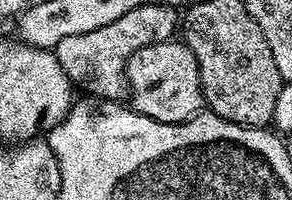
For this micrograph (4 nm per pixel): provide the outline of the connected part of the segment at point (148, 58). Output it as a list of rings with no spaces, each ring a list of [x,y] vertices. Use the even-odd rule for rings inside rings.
[[[168,41],[145,45],[127,63],[125,87],[131,91],[130,106],[139,114],[162,123],[183,123],[204,110],[201,73],[186,42]]]

